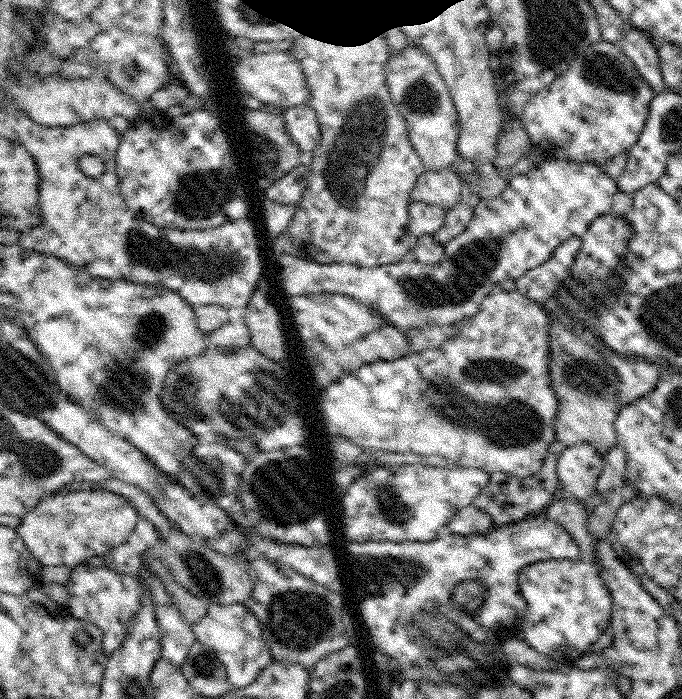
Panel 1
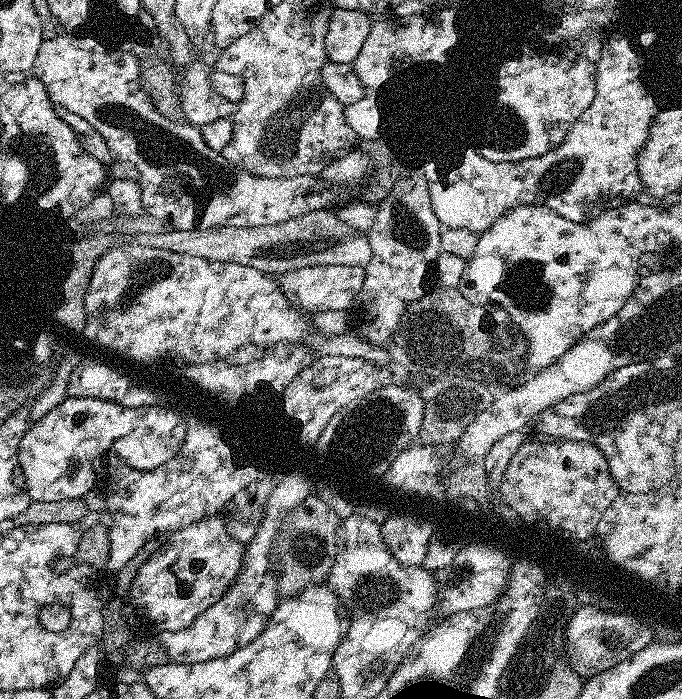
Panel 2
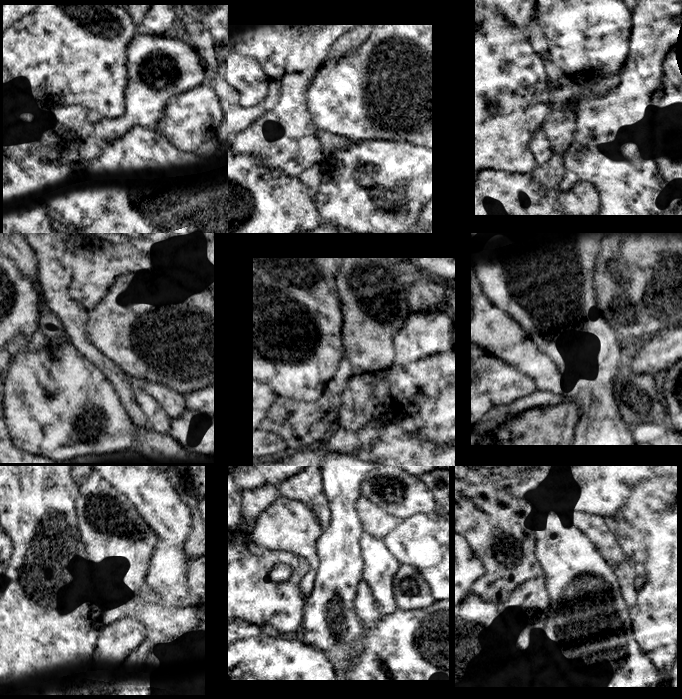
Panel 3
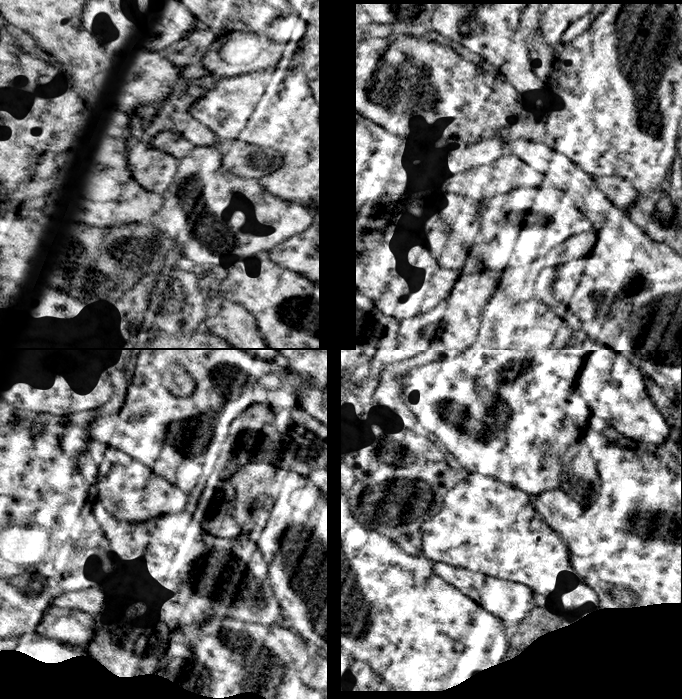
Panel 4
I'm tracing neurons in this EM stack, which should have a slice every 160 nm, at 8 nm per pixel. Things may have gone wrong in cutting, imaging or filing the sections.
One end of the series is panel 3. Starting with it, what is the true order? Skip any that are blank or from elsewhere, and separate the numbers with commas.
3, 1, 2, 4

